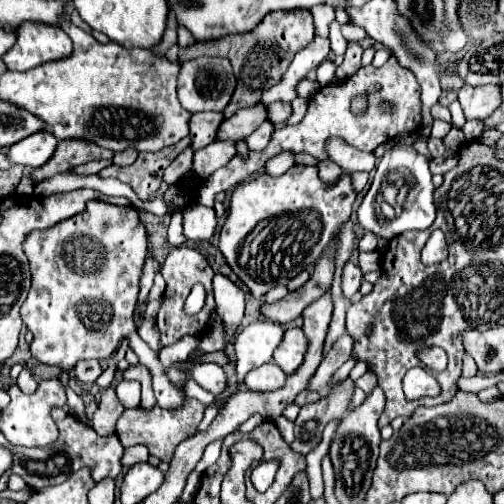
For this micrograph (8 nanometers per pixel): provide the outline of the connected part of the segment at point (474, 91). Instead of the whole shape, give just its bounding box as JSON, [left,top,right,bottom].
[459,85,501,119]

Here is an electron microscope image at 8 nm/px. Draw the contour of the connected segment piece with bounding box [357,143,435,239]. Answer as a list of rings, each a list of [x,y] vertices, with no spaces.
[[[393,145],[385,157],[379,161],[377,165],[377,173],[375,177],[381,177],[381,183],[383,185],[395,185],[399,189],[397,193],[397,203],[395,203],[395,219],[379,219],[375,209],[371,211],[371,197],[365,195],[357,215],[359,215],[359,223],[363,229],[369,229],[373,231],[377,237],[387,237],[387,239],[393,239],[397,237],[399,233],[403,231],[411,231],[411,229],[427,229],[431,227],[431,223],[435,221],[435,203],[433,203],[433,183],[431,183],[431,173],[429,173],[429,161],[419,155],[411,145]]]

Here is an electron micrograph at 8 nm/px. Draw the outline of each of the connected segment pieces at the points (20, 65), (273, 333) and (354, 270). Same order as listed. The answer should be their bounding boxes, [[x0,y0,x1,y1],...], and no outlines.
[[3,23,73,71],[235,321,285,381],[343,263,363,299]]

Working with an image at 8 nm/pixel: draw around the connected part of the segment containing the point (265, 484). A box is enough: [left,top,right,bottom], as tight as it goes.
[251,461,279,493]

